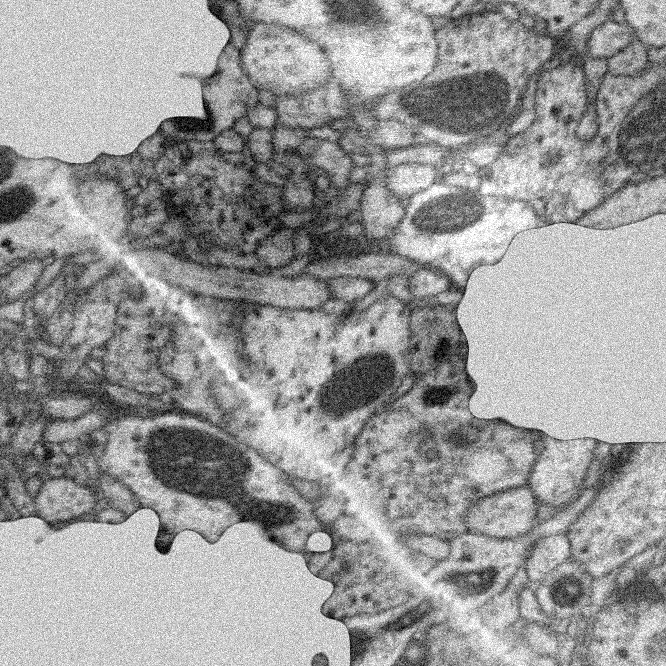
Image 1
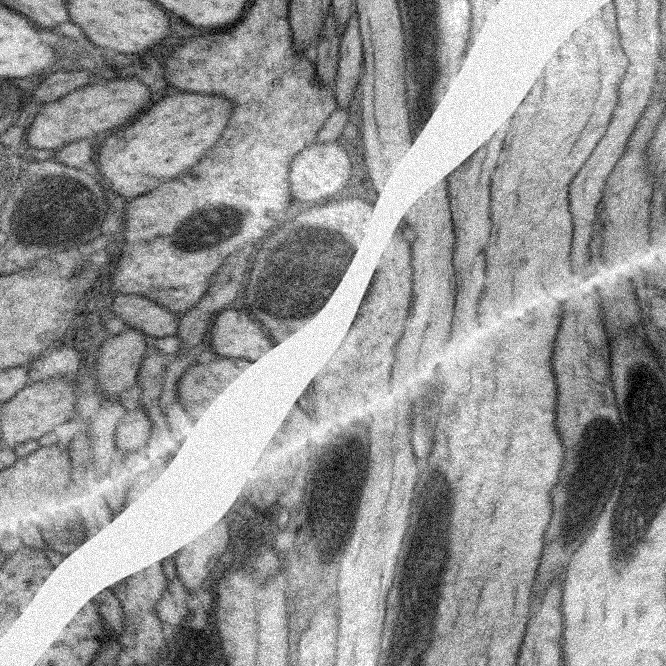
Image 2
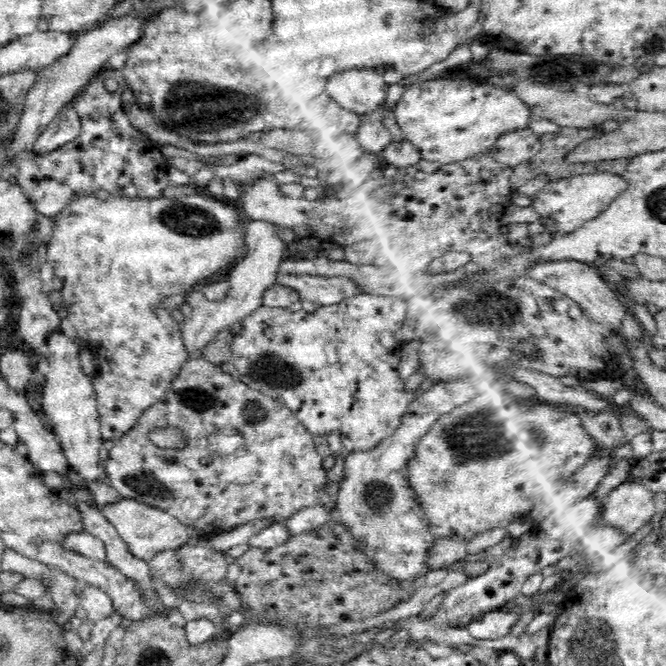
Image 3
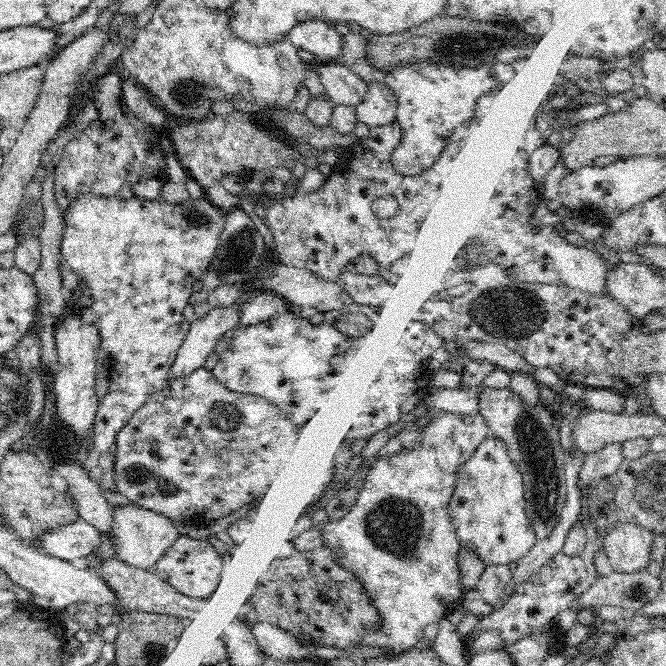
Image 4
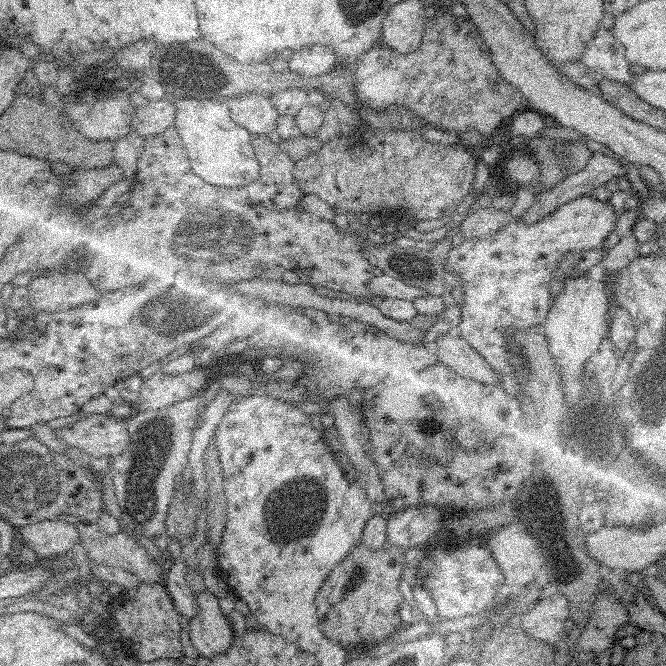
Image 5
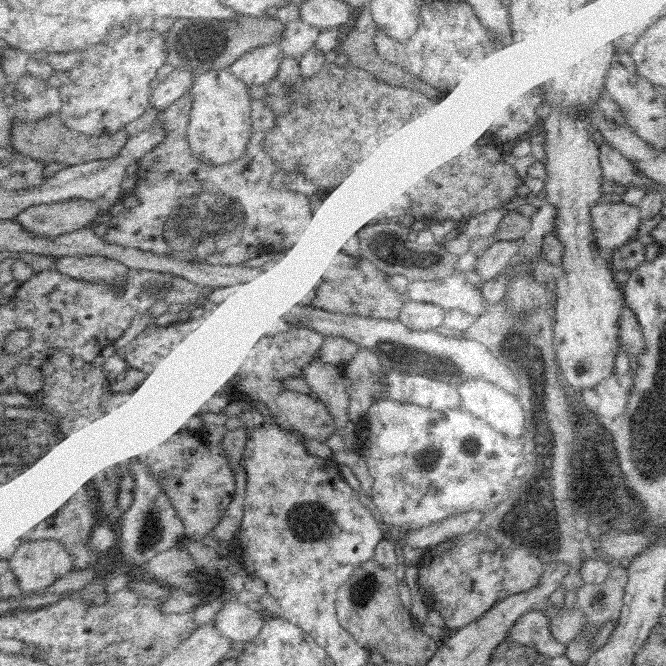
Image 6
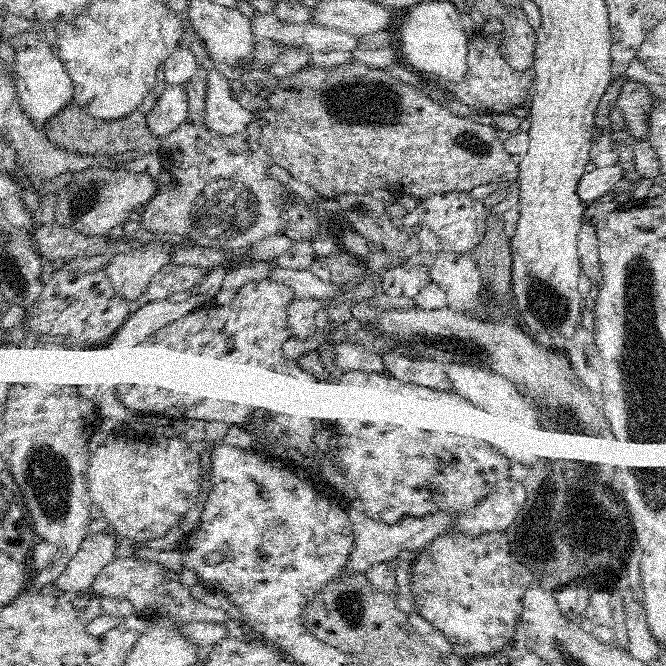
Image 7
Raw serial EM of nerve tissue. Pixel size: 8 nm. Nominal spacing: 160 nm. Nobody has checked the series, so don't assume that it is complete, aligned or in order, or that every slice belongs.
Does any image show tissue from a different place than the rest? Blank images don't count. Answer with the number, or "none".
2

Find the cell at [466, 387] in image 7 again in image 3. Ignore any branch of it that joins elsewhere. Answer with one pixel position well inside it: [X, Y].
[263, 251]

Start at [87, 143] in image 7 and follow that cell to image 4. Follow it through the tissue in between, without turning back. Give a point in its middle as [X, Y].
[643, 129]

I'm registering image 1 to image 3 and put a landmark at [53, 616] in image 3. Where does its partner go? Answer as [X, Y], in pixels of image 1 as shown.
[601, 620]

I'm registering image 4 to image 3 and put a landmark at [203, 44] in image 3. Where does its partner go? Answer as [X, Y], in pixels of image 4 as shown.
[190, 25]

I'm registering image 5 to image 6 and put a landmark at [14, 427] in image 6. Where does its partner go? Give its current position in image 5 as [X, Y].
[20, 460]

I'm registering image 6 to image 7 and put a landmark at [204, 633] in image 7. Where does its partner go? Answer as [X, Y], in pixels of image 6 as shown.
[254, 621]

